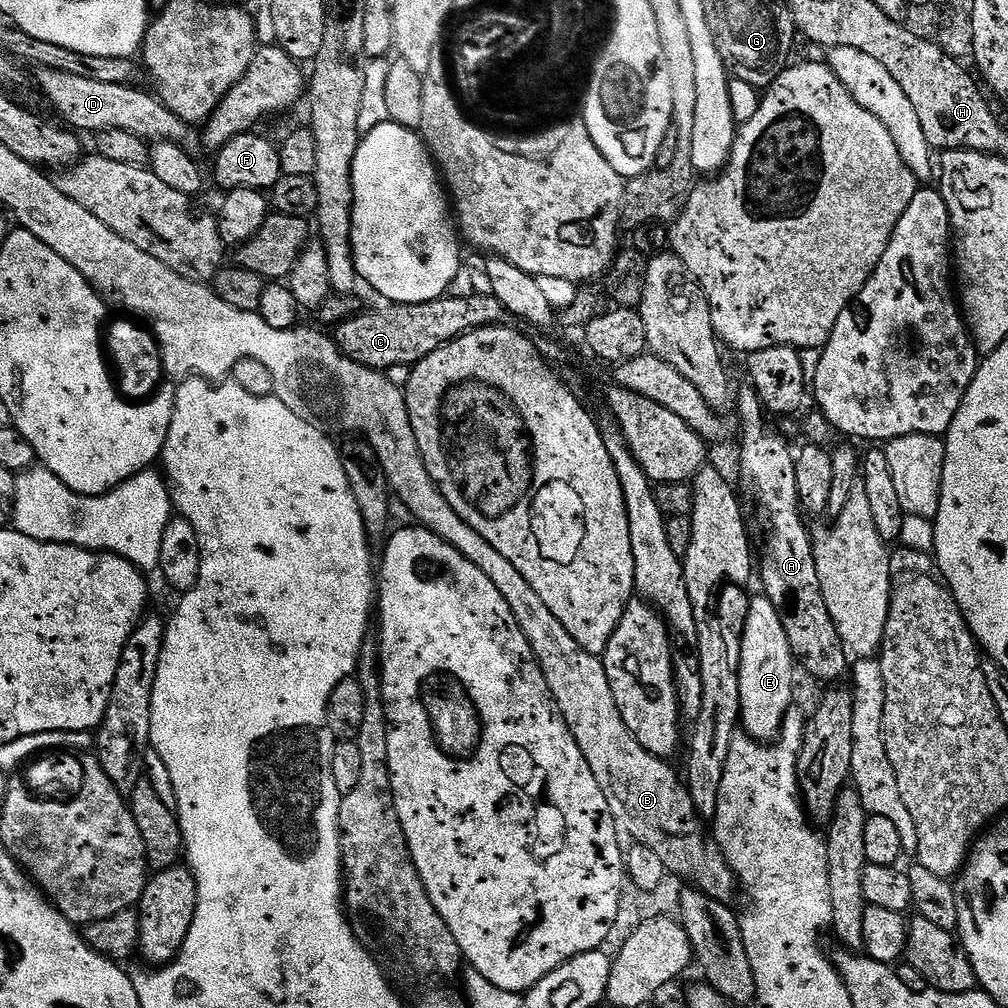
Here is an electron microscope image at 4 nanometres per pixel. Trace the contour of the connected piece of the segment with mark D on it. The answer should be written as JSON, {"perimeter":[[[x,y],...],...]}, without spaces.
{"perimeter":[[[60,68],[35,69],[36,80],[44,91],[52,108],[61,116],[69,129],[77,133],[95,134],[102,130],[128,130],[130,134],[138,134],[138,138],[149,142],[179,144],[191,154],[202,148],[202,136],[193,125],[187,124],[178,114],[174,114],[161,102],[159,96],[151,91],[143,92],[132,84],[115,84],[114,82],[94,82],[94,78],[81,76],[79,71],[63,72]]]}

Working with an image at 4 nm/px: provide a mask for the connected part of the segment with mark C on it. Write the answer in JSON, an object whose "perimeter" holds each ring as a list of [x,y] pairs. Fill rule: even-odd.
{"perimeter":[[[473,294],[470,296],[445,295],[438,300],[421,304],[393,304],[380,308],[377,312],[364,312],[349,316],[334,328],[334,339],[341,354],[348,356],[367,368],[392,370],[418,363],[422,358],[434,354],[444,344],[457,340],[476,328],[495,328],[508,326],[514,318],[490,294]]]}

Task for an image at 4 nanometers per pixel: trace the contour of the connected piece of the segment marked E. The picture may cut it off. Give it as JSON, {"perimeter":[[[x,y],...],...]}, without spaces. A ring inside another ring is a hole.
{"perimeter":[[[757,594],[748,604],[748,613],[744,616],[744,633],[740,636],[738,651],[738,686],[742,689],[740,722],[743,731],[753,740],[775,741],[784,729],[784,719],[793,707],[798,662],[792,657],[790,638],[786,638],[786,630],[782,630],[782,618],[778,610],[774,610],[772,603],[763,594]]]}

